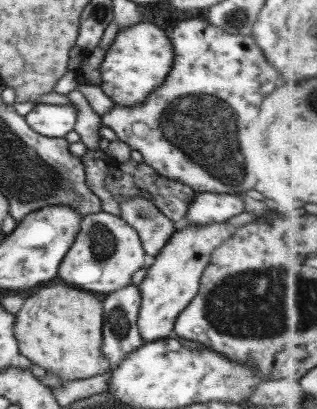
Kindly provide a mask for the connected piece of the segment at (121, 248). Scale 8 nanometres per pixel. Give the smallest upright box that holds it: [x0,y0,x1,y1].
[57,211,145,295]

